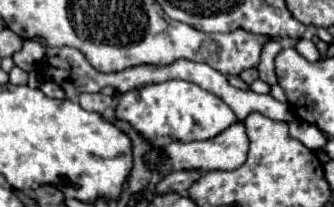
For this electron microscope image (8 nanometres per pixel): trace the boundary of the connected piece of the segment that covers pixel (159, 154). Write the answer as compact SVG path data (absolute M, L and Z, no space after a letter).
M237 121L235 125L231 125L229 129L225 129L223 133L219 133L213 139L205 139L205 141L189 141L189 143L167 143L163 147L151 147L143 159L145 159L145 167L157 173L171 173L171 171L213 171L213 169L237 169L239 165L245 163L245 153L249 149L249 139L245 133L245 125L241 121Z

